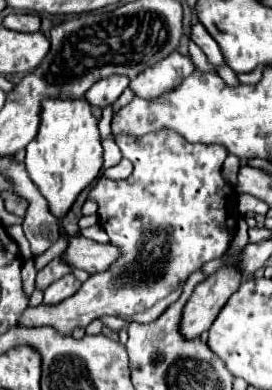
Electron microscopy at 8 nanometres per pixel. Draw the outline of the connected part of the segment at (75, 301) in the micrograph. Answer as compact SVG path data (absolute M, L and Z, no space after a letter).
M174 131L148 133L140 139L136 137L116 137L118 147L124 157L134 163L134 173L128 179L115 181L102 175L97 180L88 199L98 203L100 225L110 237L110 243L120 247L120 259L104 273L94 273L80 291L56 305L28 307L20 317L20 327L56 327L62 335L70 335L74 329L88 327L94 319L104 315L122 317L132 323L150 323L158 319L182 293L182 285L190 273L198 271L206 261L218 259L230 247L236 233L240 213L236 209L236 195L232 187L222 177L222 163L228 155L220 145L188 143L180 139Z

